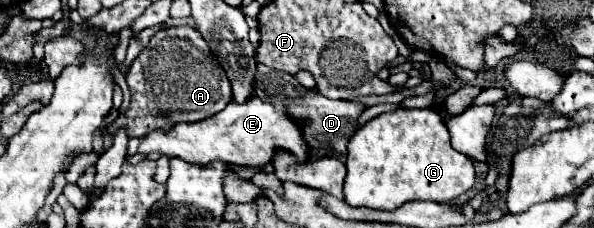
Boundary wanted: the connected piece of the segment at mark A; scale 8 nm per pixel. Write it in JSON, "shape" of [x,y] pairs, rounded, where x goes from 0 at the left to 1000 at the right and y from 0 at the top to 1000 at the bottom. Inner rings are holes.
{"shape":[[[322,114],[268,132],[227,254],[210,342],[221,395],[221,456],[184,544],[187,596],[200,561],[210,561],[217,605],[234,605],[258,570],[281,579],[301,535],[338,535],[372,491],[392,439],[379,307],[362,281],[348,184]]]}

